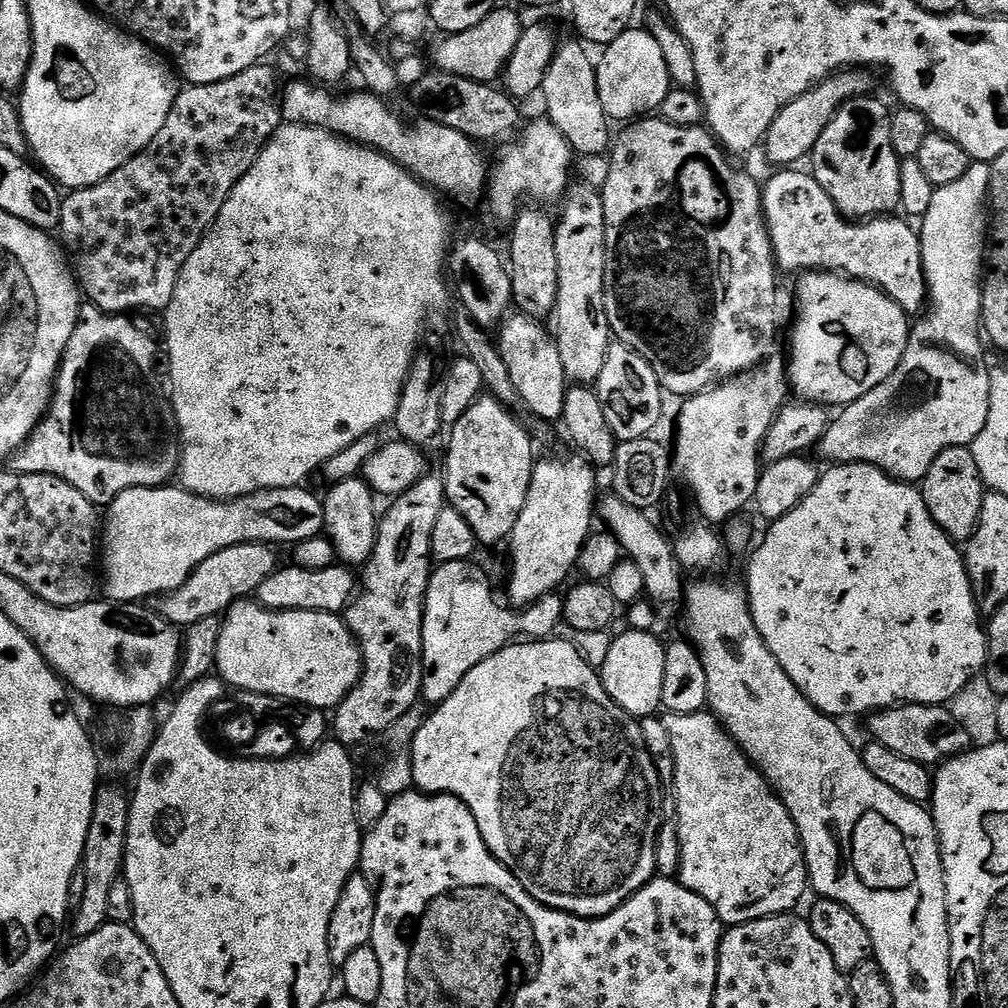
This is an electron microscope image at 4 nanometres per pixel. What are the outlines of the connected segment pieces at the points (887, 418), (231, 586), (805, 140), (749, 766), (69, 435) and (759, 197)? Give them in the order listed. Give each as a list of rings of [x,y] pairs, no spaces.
[[[973,162],[958,182],[950,182],[950,186],[942,186],[931,193],[928,209],[922,217],[924,225],[918,228],[924,280],[928,283],[924,320],[911,325],[908,345],[894,374],[890,374],[886,382],[874,386],[870,394],[862,394],[862,398],[839,409],[840,416],[838,412],[818,445],[818,453],[822,459],[829,460],[829,465],[873,464],[894,480],[920,482],[942,450],[969,447],[974,438],[982,434],[986,414],[990,414],[990,364],[984,361],[986,344],[982,339],[980,311],[986,237],[990,232],[990,216],[986,209],[991,173],[987,163]]]
[[[239,544],[218,550],[218,554],[210,554],[210,558],[206,558],[206,562],[202,562],[202,566],[194,569],[190,578],[178,586],[178,590],[167,593],[159,601],[159,615],[180,630],[189,628],[201,618],[220,616],[227,612],[231,604],[251,597],[258,586],[262,586],[262,582],[276,572],[276,552],[277,549],[271,544]]]
[[[841,69],[828,76],[822,83],[816,84],[806,94],[799,95],[794,102],[788,103],[778,112],[777,118],[770,124],[764,136],[762,146],[767,157],[775,166],[792,166],[804,157],[809,157],[813,146],[817,144],[822,130],[829,124],[830,118],[845,102],[855,97],[871,95],[874,88],[875,76],[867,69]]]
[[[705,710],[694,714],[674,714],[670,712],[663,717],[663,722],[666,726],[666,734],[670,736],[670,746],[672,747],[670,779],[672,779],[672,792],[676,795],[674,823],[680,839],[680,871],[678,873],[680,884],[686,886],[686,890],[706,898],[706,902],[710,902],[710,906],[714,906],[721,925],[724,926],[745,924],[751,920],[761,920],[767,916],[783,916],[791,913],[795,909],[792,907],[803,898],[804,891],[806,893],[809,891],[810,885],[808,868],[804,864],[804,850],[800,847],[800,835],[794,826],[794,818],[790,818],[790,810],[786,810],[786,806],[780,801],[779,796],[776,795],[766,777],[748,759],[746,753],[732,741],[728,731],[720,725],[720,721],[712,715],[711,711]]]
[[[85,303],[83,307],[80,309],[80,317],[78,318],[78,322],[74,326],[74,334],[70,334],[70,342],[66,346],[66,350],[64,351],[64,357],[60,359],[60,369],[56,371],[56,382],[52,389],[52,403],[48,405],[48,411],[44,413],[44,419],[37,424],[36,429],[32,432],[32,435],[28,437],[28,441],[22,445],[22,447],[17,450],[17,452],[13,452],[10,457],[10,468],[11,471],[21,472],[22,474],[46,474],[47,476],[57,476],[58,478],[62,478],[66,482],[70,482],[70,486],[74,486],[74,490],[82,490],[82,494],[86,494],[86,498],[90,498],[90,502],[97,506],[107,506],[111,504],[112,499],[116,497],[118,494],[122,494],[126,490],[130,490],[131,488],[158,488],[169,483],[168,480],[177,475],[178,469],[180,467],[180,437],[176,430],[176,415],[172,412],[172,405],[170,403],[169,397],[167,395],[164,396],[160,393],[160,388],[156,385],[156,344],[151,340],[150,337],[147,336],[146,333],[143,332],[142,329],[139,328],[136,324],[131,324],[129,317],[124,314],[113,314],[111,312],[103,312],[101,308],[96,308],[94,305],[90,303]]]
[[[641,118],[635,122],[629,123],[620,132],[620,137],[615,137],[614,143],[610,148],[610,155],[607,157],[609,162],[609,173],[604,182],[602,195],[604,198],[604,217],[606,218],[606,266],[604,267],[604,297],[606,298],[606,318],[608,324],[612,328],[612,335],[617,341],[626,346],[630,346],[630,350],[634,350],[642,358],[646,358],[646,362],[650,362],[650,366],[654,370],[654,374],[658,378],[661,389],[665,393],[680,396],[679,398],[687,398],[696,396],[699,392],[704,392],[708,388],[714,388],[718,384],[724,383],[725,380],[731,380],[739,377],[741,374],[749,372],[751,368],[756,367],[761,360],[769,355],[772,342],[776,338],[776,272],[778,273],[776,256],[772,252],[772,239],[768,233],[768,223],[764,220],[764,194],[762,184],[755,181],[743,167],[735,168],[731,164],[729,153],[720,147],[720,143],[716,141],[716,137],[708,131],[704,126],[678,126],[671,124],[663,118]]]

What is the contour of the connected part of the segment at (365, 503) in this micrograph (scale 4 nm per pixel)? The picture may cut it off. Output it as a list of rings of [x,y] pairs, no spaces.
[[[357,475],[331,485],[327,490],[329,492],[323,493],[322,496],[322,532],[327,540],[333,544],[333,550],[336,551],[335,559],[344,566],[367,564],[376,545],[376,533],[378,531],[378,511],[376,512],[378,497],[374,489],[368,484],[367,479]]]

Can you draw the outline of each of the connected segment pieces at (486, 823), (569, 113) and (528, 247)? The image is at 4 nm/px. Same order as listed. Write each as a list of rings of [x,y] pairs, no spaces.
[[[545,638],[531,642],[513,642],[507,648],[498,650],[498,654],[486,658],[486,662],[478,662],[478,666],[474,666],[474,670],[470,670],[470,674],[466,674],[466,678],[462,678],[462,682],[458,682],[458,690],[454,690],[454,694],[450,694],[450,698],[446,698],[446,702],[435,705],[425,715],[424,723],[416,731],[416,737],[412,743],[413,785],[425,794],[447,794],[458,797],[468,807],[470,814],[474,814],[474,822],[478,822],[478,830],[482,834],[482,838],[486,842],[490,854],[494,854],[494,858],[498,858],[498,862],[502,862],[512,871],[514,878],[518,878],[518,882],[522,882],[522,886],[535,900],[542,902],[548,908],[553,908],[559,912],[568,912],[571,916],[587,916],[589,918],[605,916],[620,906],[622,902],[629,900],[635,892],[644,888],[657,875],[656,834],[658,828],[655,823],[652,825],[652,788],[658,787],[660,780],[662,780],[662,776],[656,770],[656,762],[646,750],[646,742],[642,738],[642,730],[640,729],[640,720],[629,714],[626,710],[622,710],[622,706],[618,706],[618,702],[614,702],[614,698],[610,698],[610,694],[606,694],[604,683],[600,681],[599,671],[590,667],[584,661],[582,654],[574,645],[559,638]]]
[[[576,38],[561,43],[552,55],[539,91],[539,95],[544,96],[544,108],[548,111],[545,112],[546,119],[556,127],[558,134],[562,134],[562,138],[566,138],[573,153],[580,158],[603,156],[610,148],[610,119],[598,92],[597,65],[583,47],[588,49]]]
[[[521,207],[510,227],[512,237],[508,240],[506,263],[512,273],[513,305],[525,316],[551,317],[558,298],[558,254],[554,250],[556,225],[553,217],[548,217],[540,208]]]

